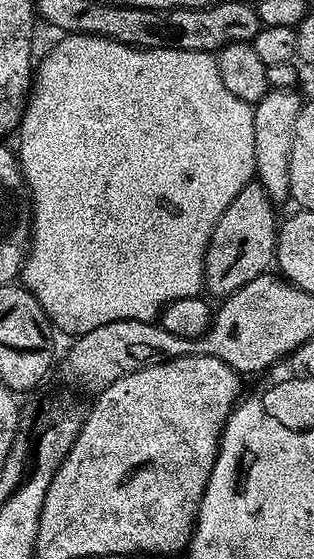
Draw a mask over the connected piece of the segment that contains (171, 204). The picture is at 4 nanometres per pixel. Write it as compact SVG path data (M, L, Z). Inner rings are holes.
M68 33L58 38L60 41L48 51L43 57L43 62L38 62L37 68L33 73L33 88L29 94L24 110L23 119L19 123L17 138L19 137L19 149L17 156L19 165L23 169L23 178L27 181L27 188L31 195L31 248L27 255L27 261L23 264L21 281L25 288L30 291L41 303L41 307L50 317L52 326L63 333L78 335L93 331L93 327L105 327L105 323L117 323L118 321L155 321L163 308L177 299L189 299L190 297L200 296L204 292L205 282L203 279L203 264L205 255L209 247L209 239L221 219L225 215L225 207L237 199L237 195L246 185L252 184L256 176L255 171L255 152L253 151L253 115L255 110L252 105L237 99L225 88L225 82L221 79L221 71L217 67L215 57L209 53L201 51L181 51L180 49L141 49L134 45L126 45L120 41L114 41L108 37L98 37L92 33Z

